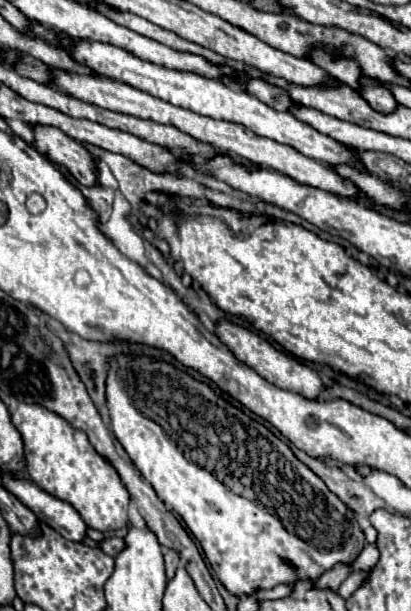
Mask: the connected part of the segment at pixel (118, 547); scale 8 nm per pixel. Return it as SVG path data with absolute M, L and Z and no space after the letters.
M111 536L111 538L105 538L105 540L101 540L99 542L99 548L105 552L105 554L111 554L113 558L125 548L125 542L123 542L123 538L119 538L119 536Z

